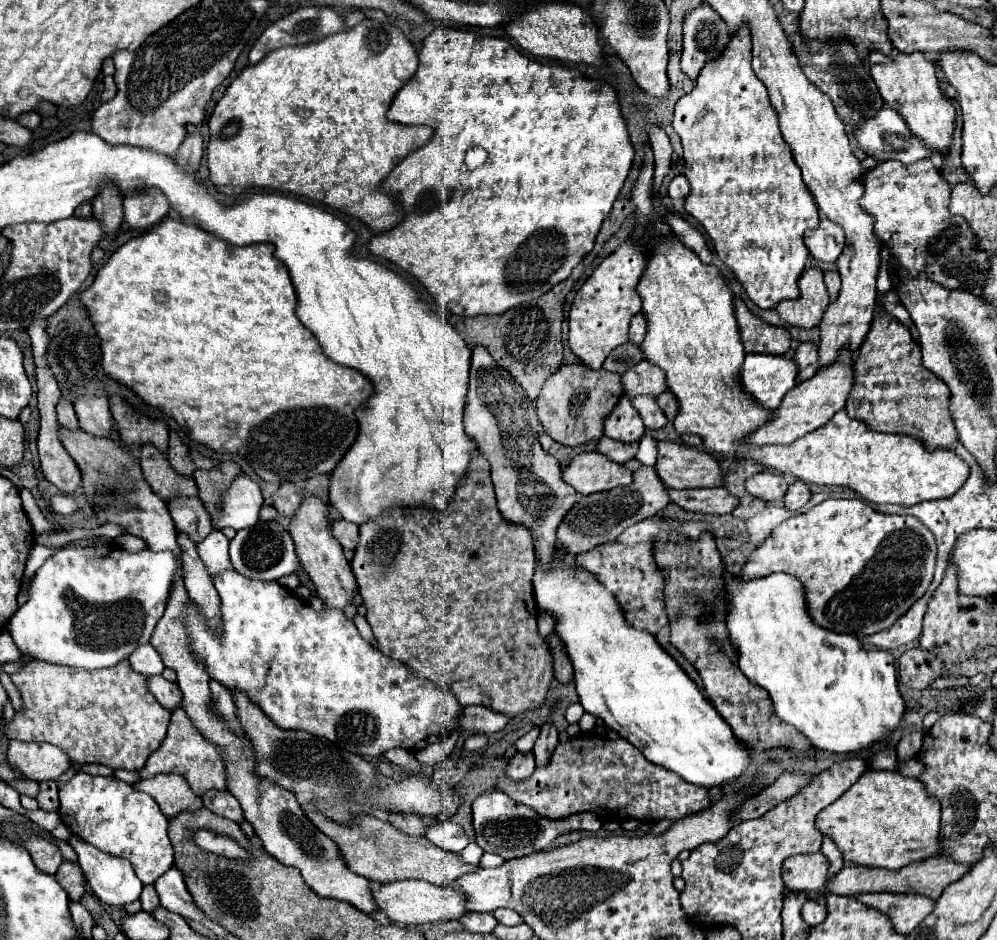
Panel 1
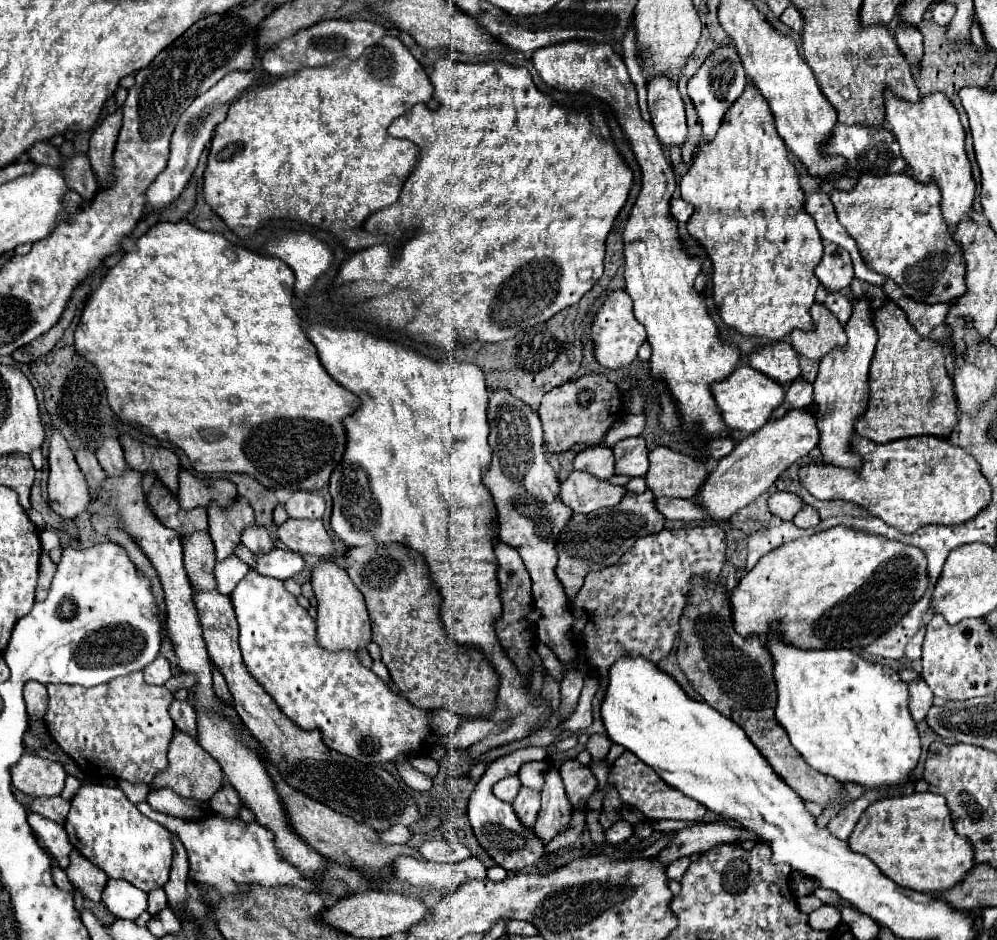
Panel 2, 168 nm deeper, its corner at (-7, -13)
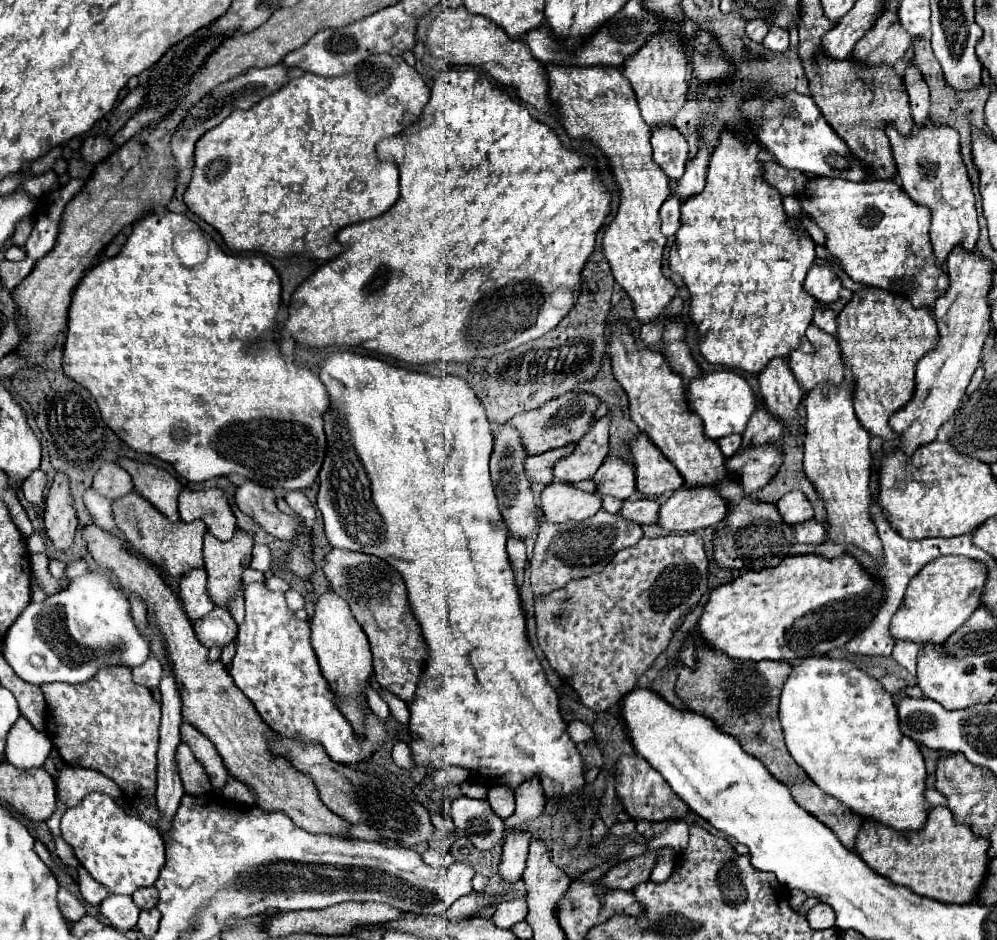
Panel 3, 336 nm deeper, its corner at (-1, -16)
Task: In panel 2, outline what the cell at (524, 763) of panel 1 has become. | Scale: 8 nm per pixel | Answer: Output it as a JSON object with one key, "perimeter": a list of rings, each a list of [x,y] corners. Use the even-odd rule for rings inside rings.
{"perimeter":[[[520,787],[516,799],[512,801],[512,807],[516,811],[516,815],[520,817],[520,821],[530,827],[536,823],[538,811],[540,811],[540,793],[528,787]]]}

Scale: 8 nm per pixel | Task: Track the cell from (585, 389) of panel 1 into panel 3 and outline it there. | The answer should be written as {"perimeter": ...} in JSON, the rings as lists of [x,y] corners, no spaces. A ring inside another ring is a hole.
{"perimeter":[[[568,392],[568,394],[562,394],[560,398],[550,400],[542,408],[522,412],[522,414],[514,416],[510,420],[510,424],[518,430],[522,446],[526,448],[526,454],[536,456],[536,454],[544,454],[548,450],[562,448],[566,444],[572,444],[572,442],[580,440],[586,434],[586,430],[590,428],[592,416],[594,416],[594,410],[598,408],[598,404],[600,404],[598,398],[588,394],[588,392],[580,392],[580,394]]]}

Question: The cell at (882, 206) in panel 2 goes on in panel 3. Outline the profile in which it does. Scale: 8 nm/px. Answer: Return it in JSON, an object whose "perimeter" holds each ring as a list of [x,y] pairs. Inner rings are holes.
{"perimeter":[[[812,178],[796,192],[802,214],[824,230],[826,250],[858,284],[876,286],[904,296],[918,306],[932,306],[948,288],[948,274],[934,264],[930,244],[930,210],[914,204],[892,180],[850,182]]]}

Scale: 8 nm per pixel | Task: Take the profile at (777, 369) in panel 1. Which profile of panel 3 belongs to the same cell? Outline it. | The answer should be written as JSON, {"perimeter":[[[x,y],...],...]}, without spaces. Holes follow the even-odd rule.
{"perimeter":[[[716,370],[690,380],[686,386],[686,400],[690,410],[702,418],[704,434],[710,440],[718,440],[728,434],[742,434],[756,408],[756,396],[746,378],[732,370]]]}

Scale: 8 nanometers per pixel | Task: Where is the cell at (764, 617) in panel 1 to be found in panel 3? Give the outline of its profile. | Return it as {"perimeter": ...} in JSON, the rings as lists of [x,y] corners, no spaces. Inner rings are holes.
{"perimeter":[[[820,656],[806,658],[794,666],[784,684],[780,698],[780,724],[786,736],[786,746],[796,764],[806,770],[820,790],[840,800],[852,814],[902,832],[922,830],[930,812],[924,798],[924,758],[918,744],[900,732],[894,700],[876,678],[870,678],[848,660]]]}

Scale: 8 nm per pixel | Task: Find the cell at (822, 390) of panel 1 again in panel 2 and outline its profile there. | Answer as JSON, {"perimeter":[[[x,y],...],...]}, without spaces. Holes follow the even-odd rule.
{"perimeter":[[[812,407],[790,409],[784,417],[768,421],[764,429],[758,429],[756,433],[744,437],[728,457],[720,459],[720,463],[708,475],[704,487],[700,489],[696,503],[708,509],[714,521],[726,521],[738,509],[754,501],[760,493],[768,491],[768,487],[772,487],[776,477],[786,467],[808,457],[810,451],[818,447],[818,443],[820,443],[820,431],[816,411]]]}

